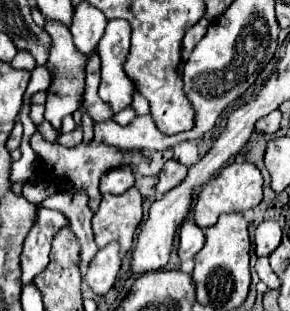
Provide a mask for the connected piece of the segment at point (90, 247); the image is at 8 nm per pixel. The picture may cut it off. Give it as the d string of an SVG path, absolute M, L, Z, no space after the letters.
M73 190L73 192L57 192L37 205L37 214L39 208L51 208L63 212L71 220L71 228L81 244L81 260L85 264L97 252L97 246L93 240L93 230L91 230L93 210L89 208L87 202L89 202L89 196L85 190Z

